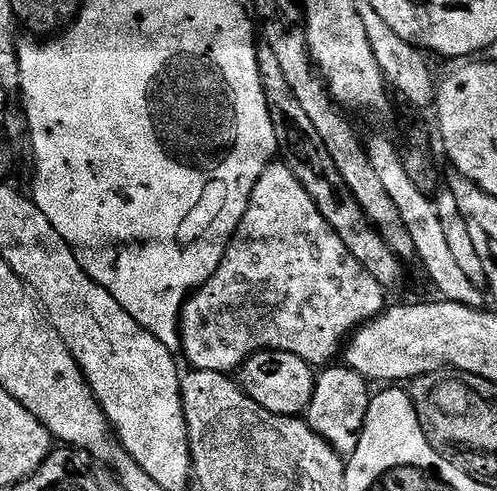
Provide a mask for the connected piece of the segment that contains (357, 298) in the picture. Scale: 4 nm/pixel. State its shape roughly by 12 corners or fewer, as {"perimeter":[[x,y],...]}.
{"perimeter":[[271,164],[185,299],[188,365],[324,368],[386,309],[289,167]]}

